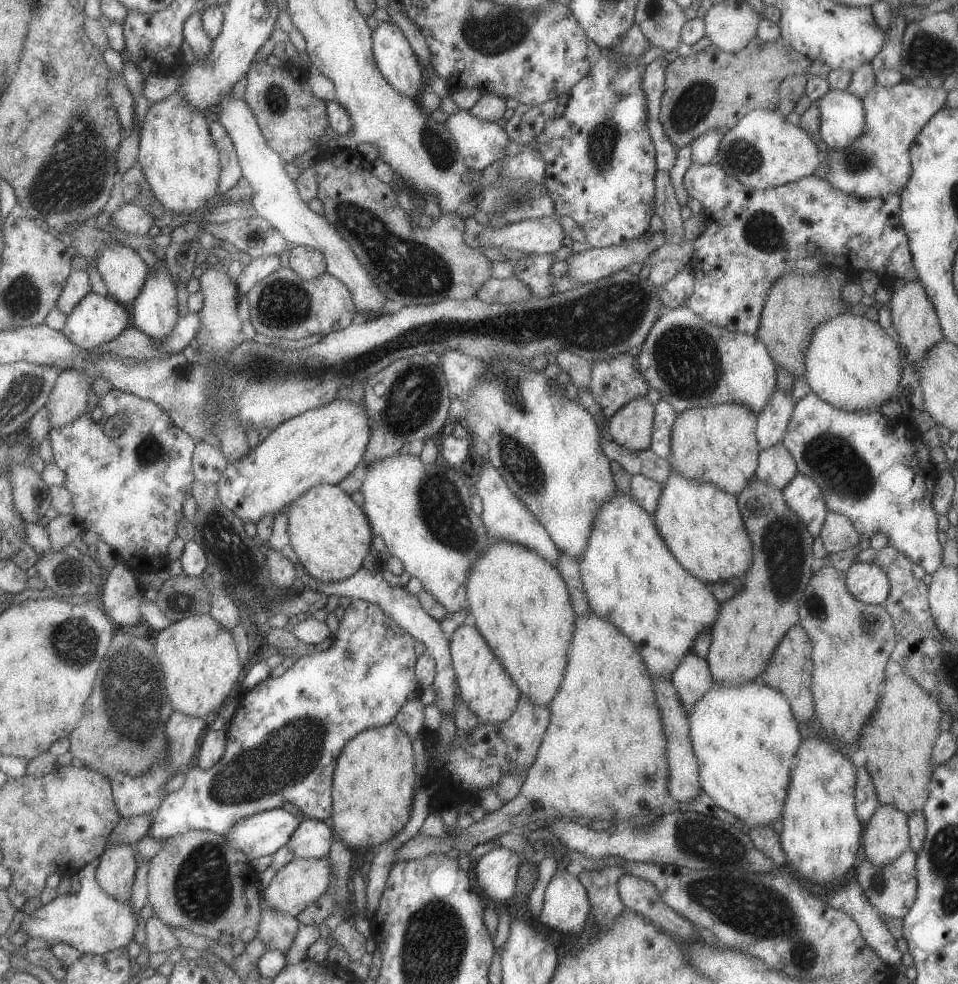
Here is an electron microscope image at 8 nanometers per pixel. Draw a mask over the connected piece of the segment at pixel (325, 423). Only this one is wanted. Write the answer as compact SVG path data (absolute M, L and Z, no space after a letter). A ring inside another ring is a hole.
M334 399L330 404L310 409L270 431L247 456L227 463L216 482L218 498L242 522L255 525L264 516L286 510L304 492L329 484L336 486L348 474L358 471L370 440L365 406L350 400Z

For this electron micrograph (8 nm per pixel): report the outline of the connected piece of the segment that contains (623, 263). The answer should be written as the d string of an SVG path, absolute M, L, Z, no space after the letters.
M648 232L619 247L586 247L574 253L567 259L569 266L565 275L583 285L622 271L632 262L644 264L648 256L666 242L663 232Z

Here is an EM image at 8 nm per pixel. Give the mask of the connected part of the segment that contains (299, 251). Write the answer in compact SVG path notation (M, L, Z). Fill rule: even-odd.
M292 246L288 260L289 267L304 279L314 280L327 272L324 254L308 246Z

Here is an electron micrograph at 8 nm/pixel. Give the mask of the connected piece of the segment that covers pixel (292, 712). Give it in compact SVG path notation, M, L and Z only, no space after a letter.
M353 599L350 605L345 608L343 621L339 622L339 628L332 634L332 646L326 651L316 651L307 656L296 656L294 665L284 672L281 676L270 675L264 681L256 684L254 688L244 690L243 695L237 700L236 711L230 719L230 727L227 732L226 750L224 756L208 770L194 767L193 770L186 770L186 781L179 791L168 793L160 805L152 815L152 824L150 824L150 832L147 836L156 840L168 840L178 834L184 834L191 830L207 830L216 834L226 834L238 820L282 807L286 802L298 806L302 814L309 816L310 819L330 820L333 812L333 800L331 796L331 788L333 783L333 774L338 764L338 758L346 746L346 742L350 742L357 734L369 728L380 728L387 724L395 722L396 714L402 710L402 707L409 701L419 698L422 694L420 684L417 679L415 666L418 660L414 652L415 638L410 636L406 630L398 628L392 618L388 618L380 606L366 602L360 599Z

